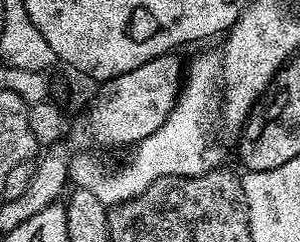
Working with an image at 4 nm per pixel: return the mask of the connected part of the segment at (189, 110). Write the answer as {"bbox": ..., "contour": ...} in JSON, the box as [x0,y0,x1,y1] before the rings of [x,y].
{"bbox":[71,51,221,209],"contour":[[[205,51],[187,63],[187,78],[184,80],[177,104],[171,109],[167,121],[151,133],[144,141],[136,144],[133,160],[122,165],[118,171],[104,171],[93,163],[74,162],[71,179],[77,187],[87,189],[103,201],[106,209],[133,199],[159,177],[168,175],[204,175],[210,170],[213,151],[209,148],[209,118],[214,118],[219,105],[219,80],[221,73],[220,54]]]}

